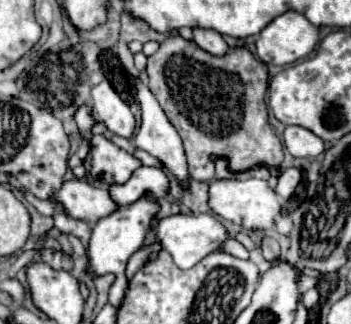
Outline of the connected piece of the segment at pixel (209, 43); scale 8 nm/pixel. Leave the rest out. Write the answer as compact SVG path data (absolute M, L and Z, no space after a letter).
M194 29L194 41L200 49L204 49L206 53L212 53L214 57L224 57L224 53L228 53L230 49L222 39L222 35L212 29Z

